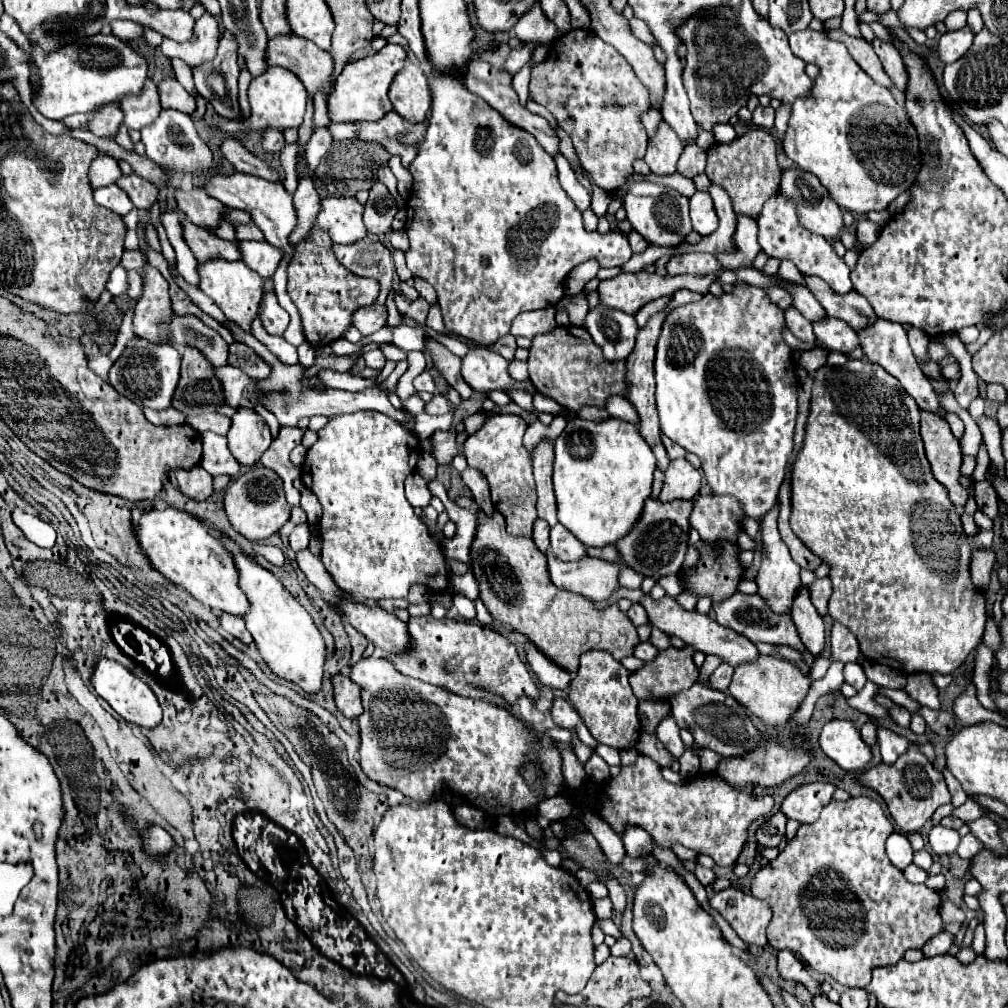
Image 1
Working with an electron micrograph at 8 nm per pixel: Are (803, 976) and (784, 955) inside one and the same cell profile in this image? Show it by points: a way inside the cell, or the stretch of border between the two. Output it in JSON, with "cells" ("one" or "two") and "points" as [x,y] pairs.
{"cells":"one","points":[[788,974]]}

